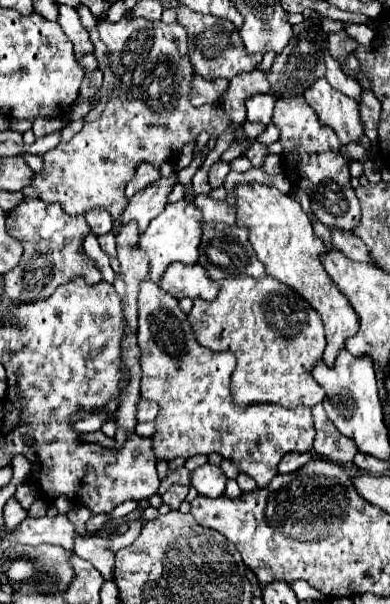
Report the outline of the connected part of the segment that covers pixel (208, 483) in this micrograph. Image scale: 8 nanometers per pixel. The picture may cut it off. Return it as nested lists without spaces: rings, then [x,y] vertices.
[[[202,465],[196,471],[192,471],[192,485],[198,489],[200,495],[204,497],[220,497],[224,495],[226,487],[226,475],[220,469],[220,465]]]

